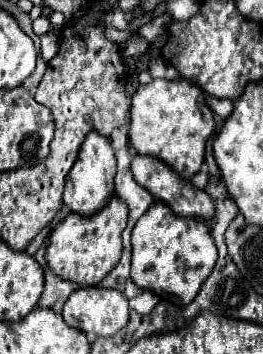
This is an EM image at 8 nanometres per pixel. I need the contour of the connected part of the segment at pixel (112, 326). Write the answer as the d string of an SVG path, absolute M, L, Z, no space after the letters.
M81 287L69 295L63 307L63 317L71 327L77 327L85 333L93 333L97 337L113 337L129 321L129 301L121 291L115 291L115 289Z

